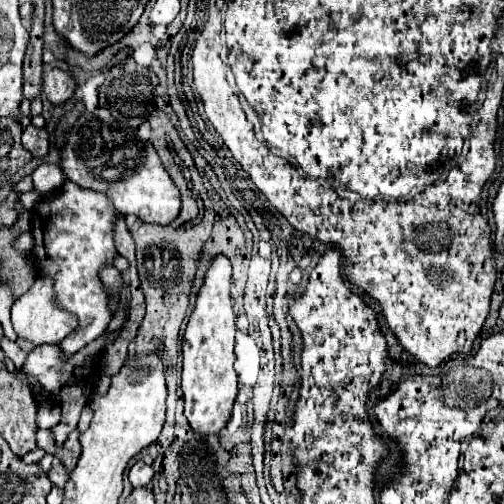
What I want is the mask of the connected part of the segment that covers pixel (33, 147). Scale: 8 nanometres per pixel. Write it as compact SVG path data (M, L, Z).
M30 124L22 134L22 144L34 156L46 156L48 154L48 134L44 128L36 128Z

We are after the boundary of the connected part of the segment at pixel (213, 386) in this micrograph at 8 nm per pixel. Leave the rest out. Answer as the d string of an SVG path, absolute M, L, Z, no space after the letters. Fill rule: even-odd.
M224 254L212 258L204 276L204 284L196 296L194 312L188 318L188 326L182 342L182 392L184 392L184 416L194 432L218 434L228 418L238 393L238 374L234 370L236 316L230 296L232 266Z

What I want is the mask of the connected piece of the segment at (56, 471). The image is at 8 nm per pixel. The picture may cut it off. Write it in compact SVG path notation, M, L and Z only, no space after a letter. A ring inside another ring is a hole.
M56 460L54 464L52 464L52 468L50 468L50 472L48 472L48 478L50 478L50 482L54 484L54 486L58 486L58 488L64 488L64 484L66 484L66 478L68 478L68 472L66 472L66 468Z

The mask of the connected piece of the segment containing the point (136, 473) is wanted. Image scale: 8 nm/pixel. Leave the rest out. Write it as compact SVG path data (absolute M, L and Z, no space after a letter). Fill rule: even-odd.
M138 460L138 462L132 464L128 478L130 478L130 484L132 484L134 488L138 488L138 486L148 486L148 484L152 482L152 478L154 478L154 470L152 470L152 466L146 464L144 460Z

